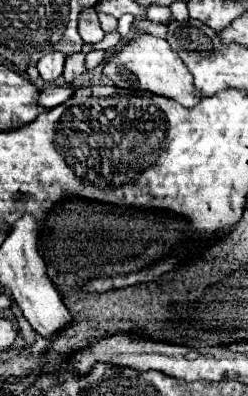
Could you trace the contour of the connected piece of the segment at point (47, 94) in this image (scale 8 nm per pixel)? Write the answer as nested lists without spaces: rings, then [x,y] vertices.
[[[47,87],[39,95],[39,99],[41,99],[39,103],[45,105],[47,109],[53,109],[53,107],[65,103],[71,95],[73,95],[73,89],[71,87]]]

